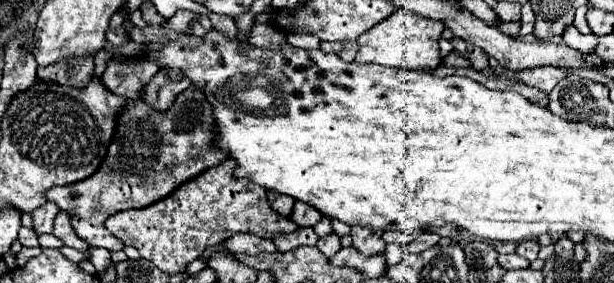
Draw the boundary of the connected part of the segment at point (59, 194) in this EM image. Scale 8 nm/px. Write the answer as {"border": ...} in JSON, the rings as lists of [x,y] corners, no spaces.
{"border":[[[192,86],[176,98],[168,112],[156,112],[142,100],[126,102],[100,170],[88,180],[50,188],[46,196],[60,210],[70,214],[74,232],[88,246],[100,246],[110,252],[122,250],[124,244],[116,236],[108,236],[108,230],[104,228],[108,216],[130,208],[150,206],[172,194],[180,184],[224,162],[220,152],[208,152],[208,140],[212,140],[208,128],[212,128],[212,110],[208,108],[204,94],[196,92]]]}

